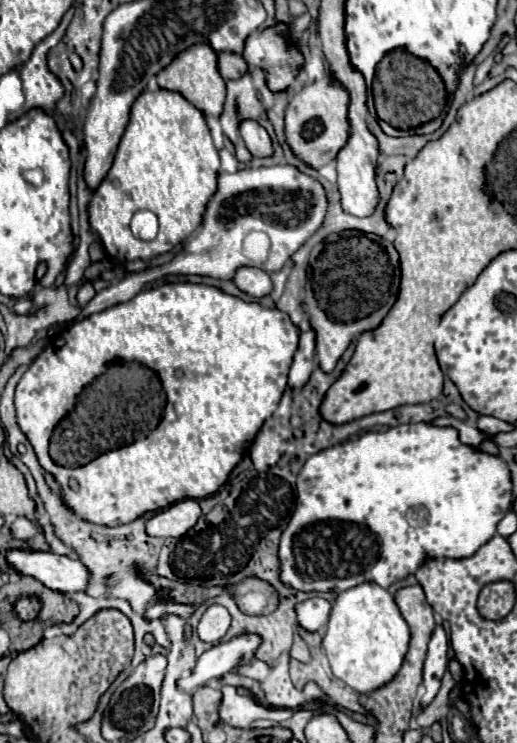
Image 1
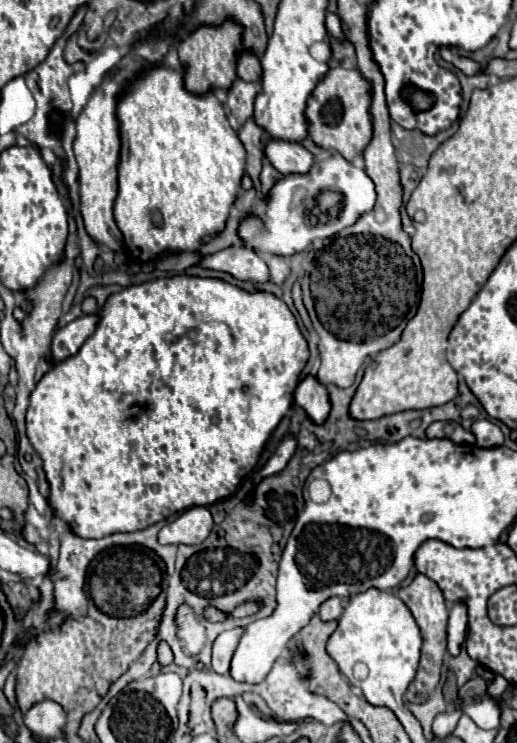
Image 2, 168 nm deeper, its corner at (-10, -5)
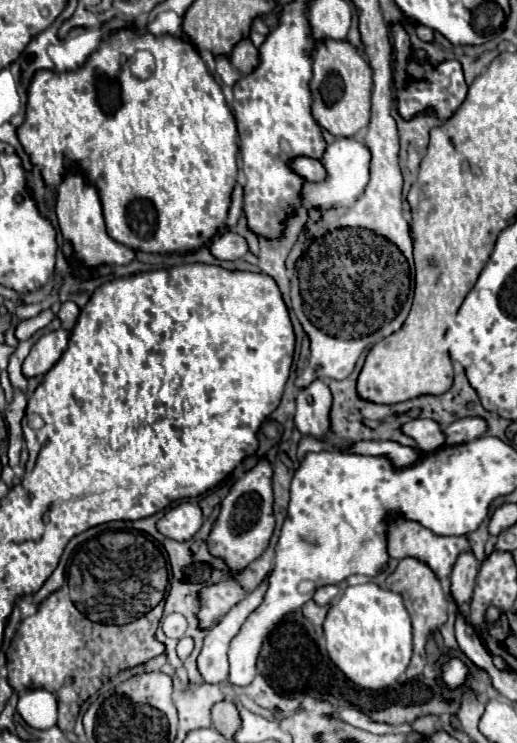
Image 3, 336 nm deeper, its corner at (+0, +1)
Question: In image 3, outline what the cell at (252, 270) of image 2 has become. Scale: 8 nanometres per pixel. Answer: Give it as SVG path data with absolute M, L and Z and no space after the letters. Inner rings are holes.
M228 231L212 241L210 253L220 261L236 261L248 253L248 243L242 235Z

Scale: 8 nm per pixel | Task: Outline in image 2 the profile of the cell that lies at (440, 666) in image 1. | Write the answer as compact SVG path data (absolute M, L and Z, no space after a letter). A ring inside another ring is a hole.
M454 603L448 619L448 653L450 655L460 653L460 647L466 635L466 625L468 625L468 611L464 603Z

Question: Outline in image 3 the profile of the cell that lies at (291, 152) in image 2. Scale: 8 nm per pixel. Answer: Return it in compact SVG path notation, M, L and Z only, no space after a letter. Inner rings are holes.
M304 155L294 157L290 161L290 169L306 181L322 181L322 177L326 177L326 171L322 169L322 163L318 159L304 157Z

